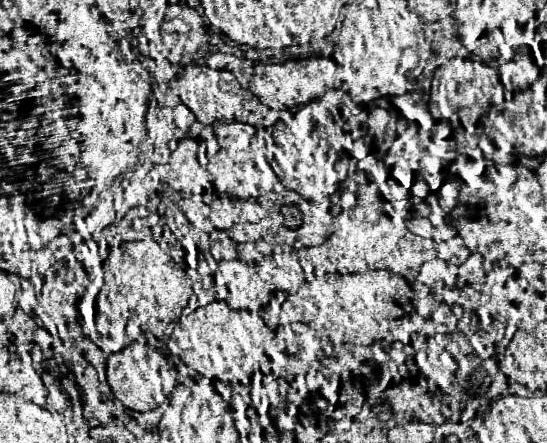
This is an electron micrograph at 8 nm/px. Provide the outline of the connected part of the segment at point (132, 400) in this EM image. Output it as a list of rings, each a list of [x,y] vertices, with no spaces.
[[[136,342],[108,356],[106,378],[116,400],[120,400],[124,408],[134,412],[154,410],[176,388],[176,374],[172,372],[169,359],[155,348]]]

